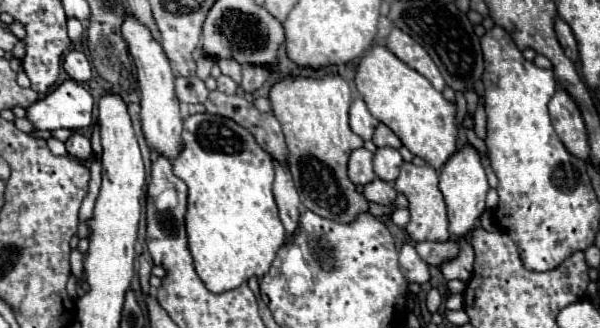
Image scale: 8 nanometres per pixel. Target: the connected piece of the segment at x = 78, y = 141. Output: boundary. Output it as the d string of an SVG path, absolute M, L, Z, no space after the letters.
M75 132L75 134L65 142L65 146L67 146L69 156L73 156L73 158L77 158L77 160L87 162L87 160L91 160L91 158L93 158L89 138L85 138L85 136L83 136L83 134L79 134L79 132Z

